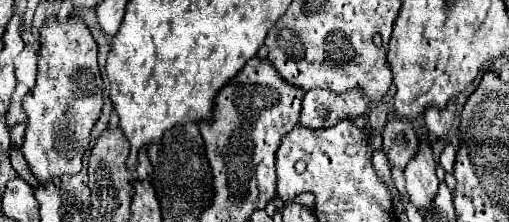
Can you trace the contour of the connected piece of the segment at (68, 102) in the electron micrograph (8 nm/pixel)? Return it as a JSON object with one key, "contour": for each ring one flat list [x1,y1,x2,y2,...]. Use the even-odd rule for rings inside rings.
{"contour":[[79,17,65,23,47,19,41,27,37,83,25,95,23,109,29,117,23,155,39,183,81,171,81,159,91,141,91,129,103,107,103,81,97,67,97,43]]}

